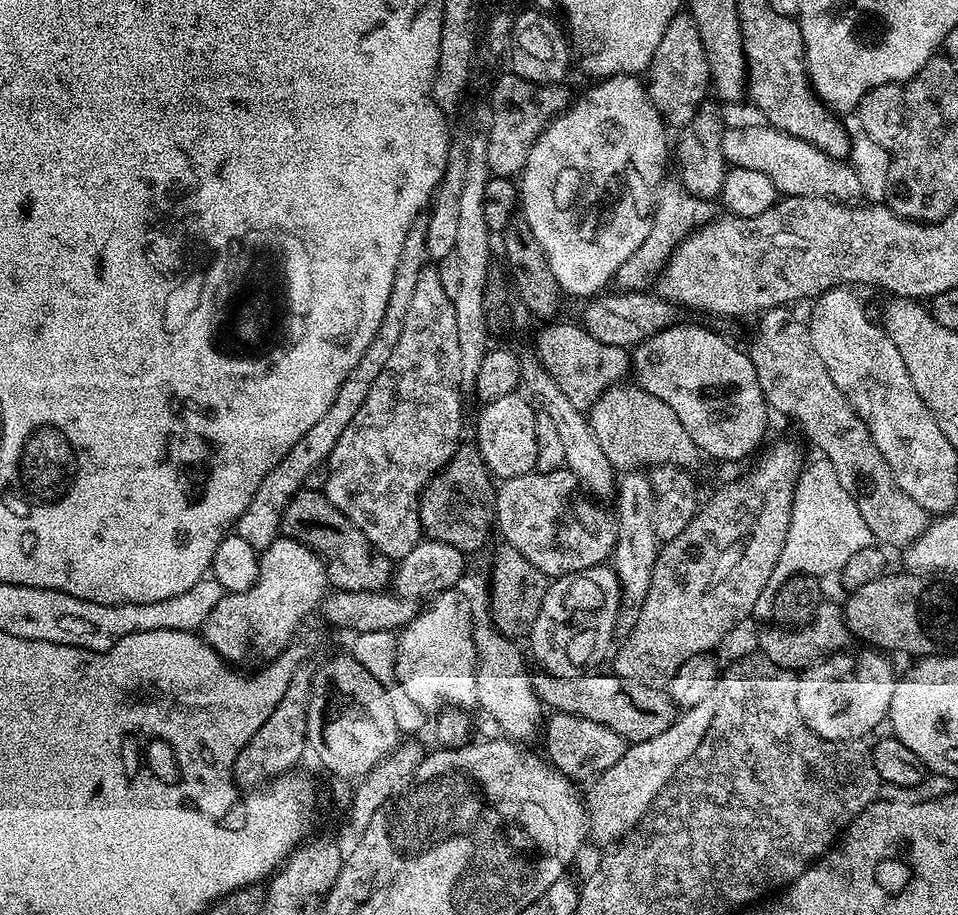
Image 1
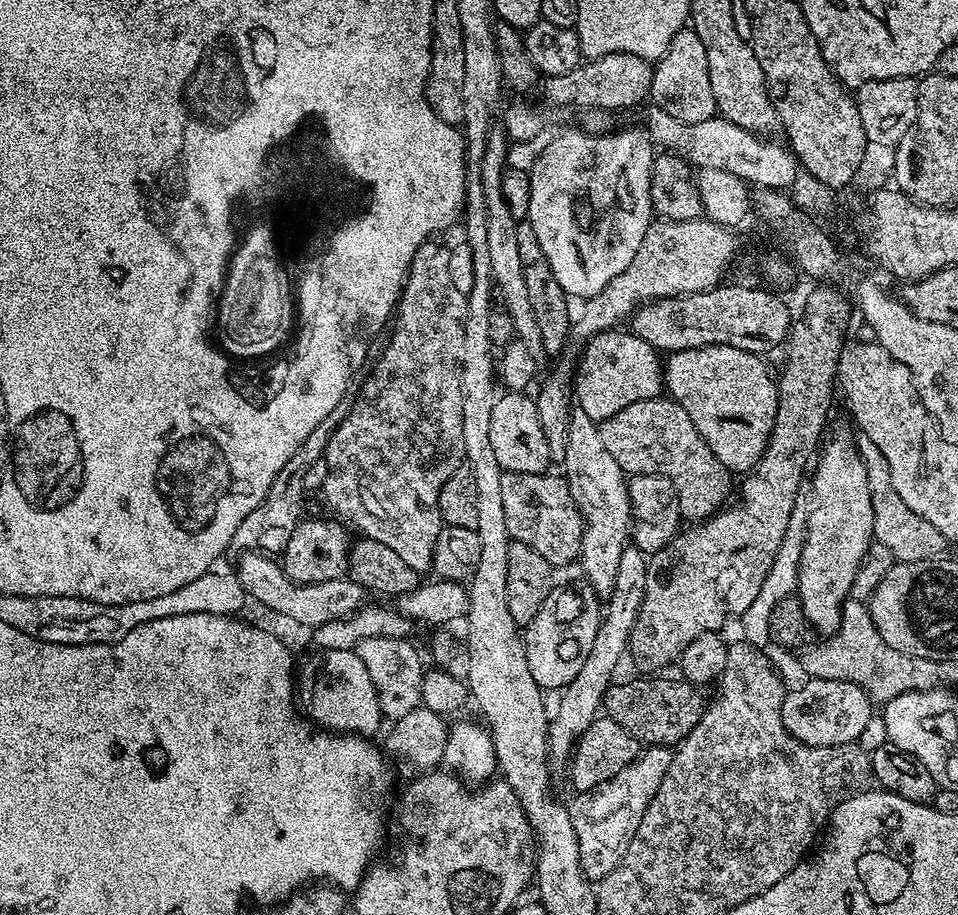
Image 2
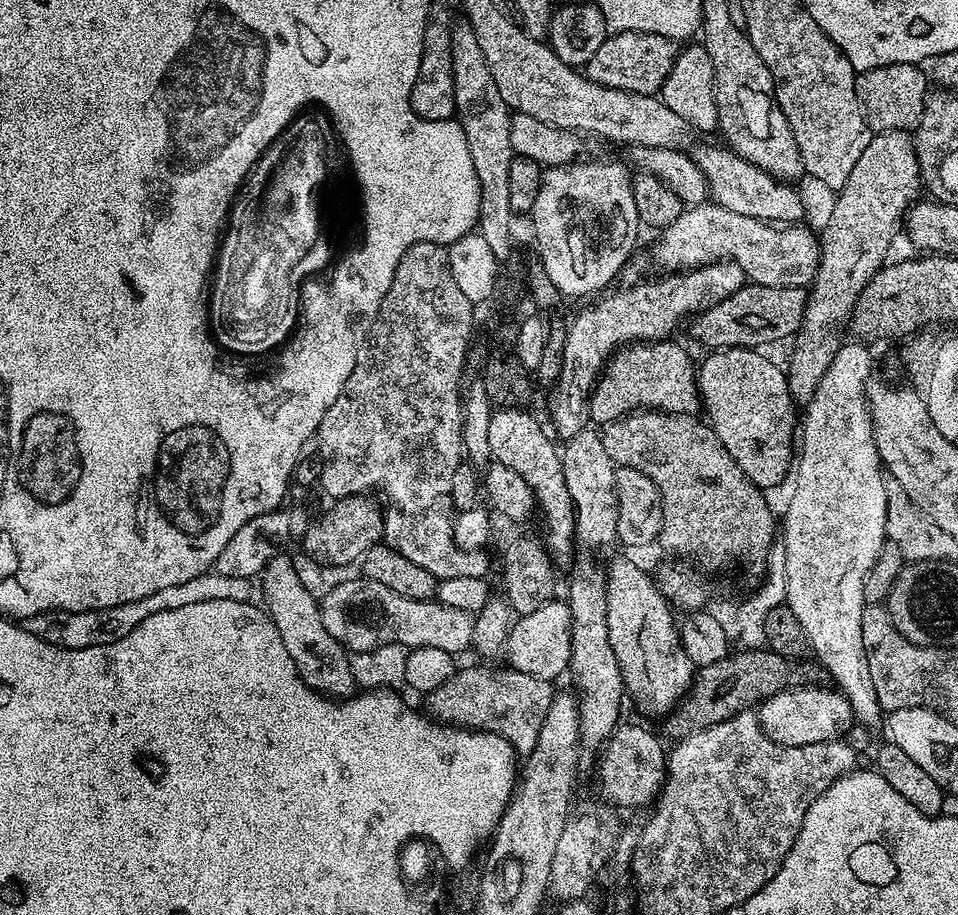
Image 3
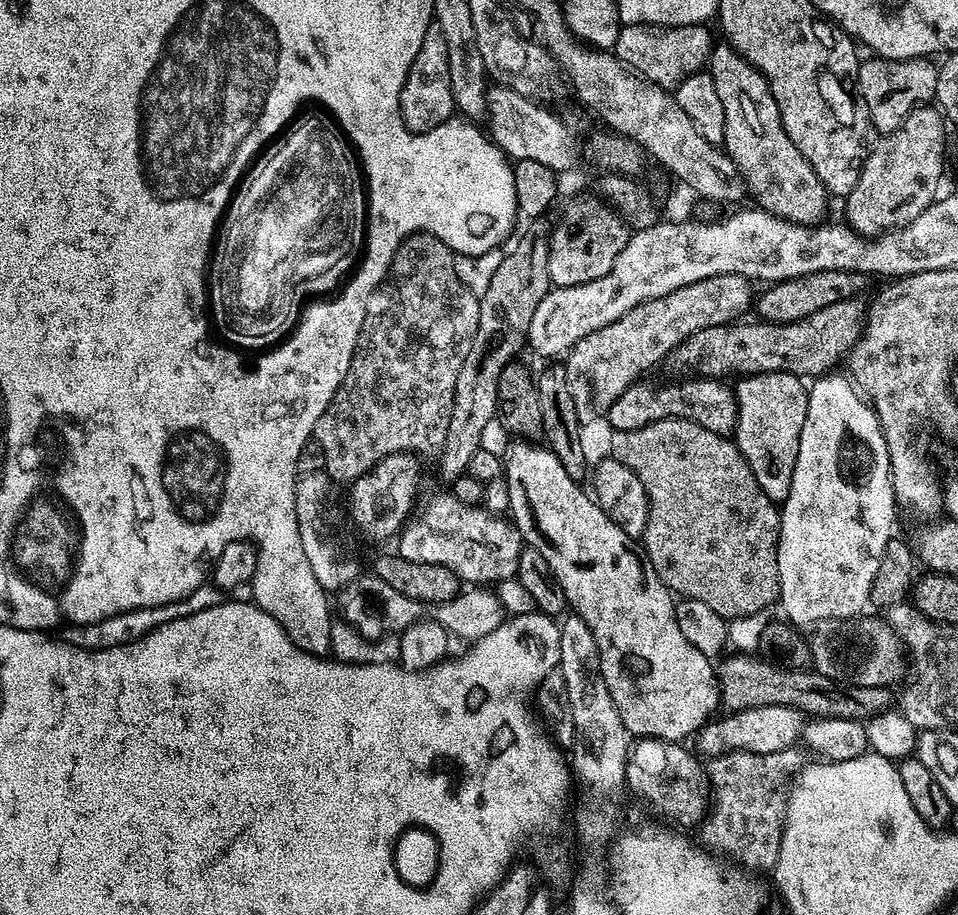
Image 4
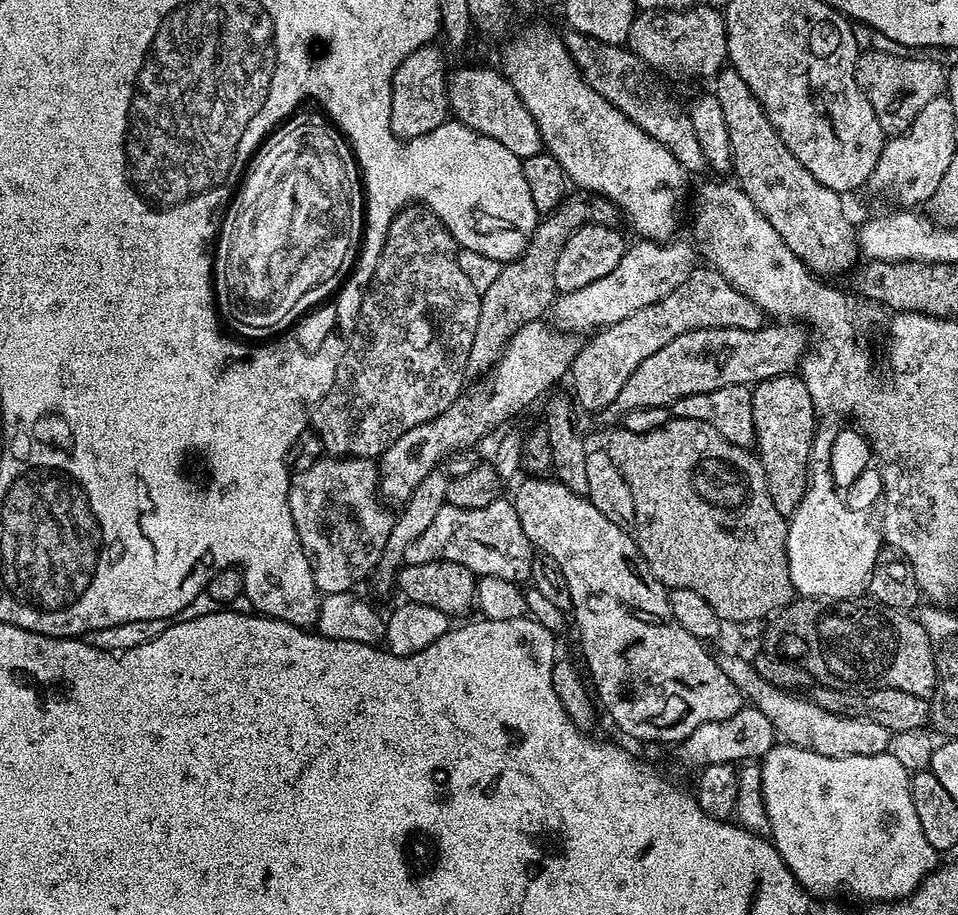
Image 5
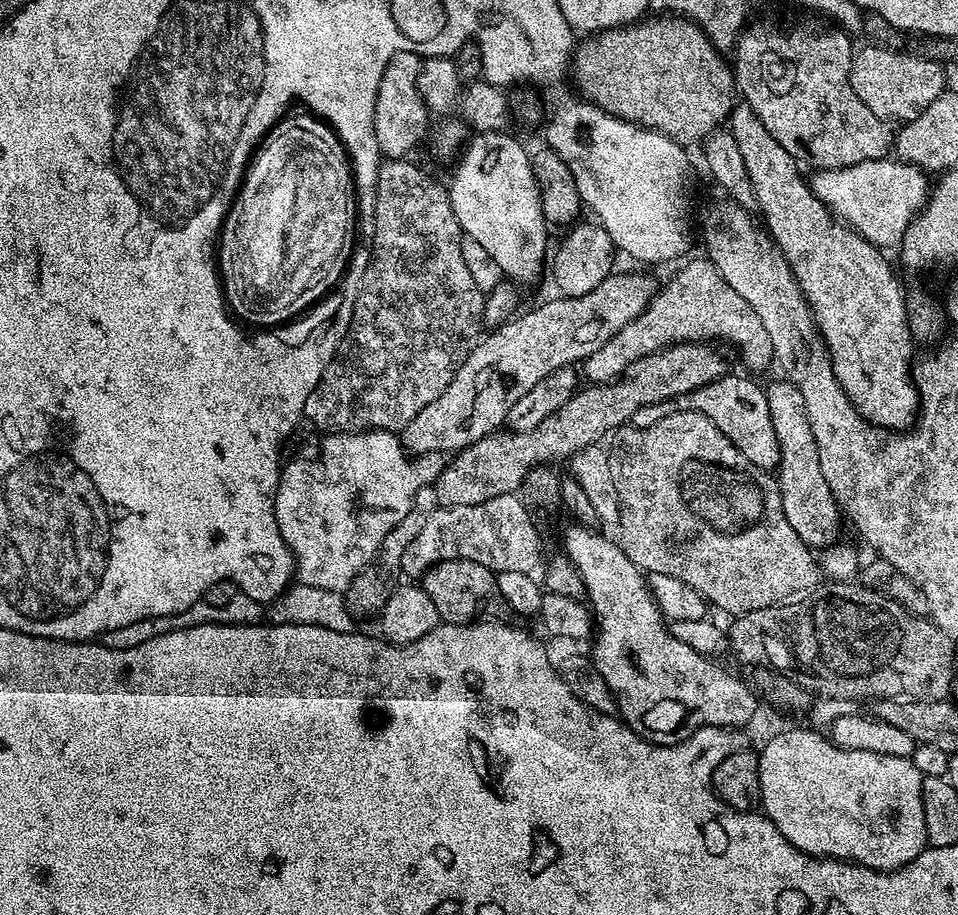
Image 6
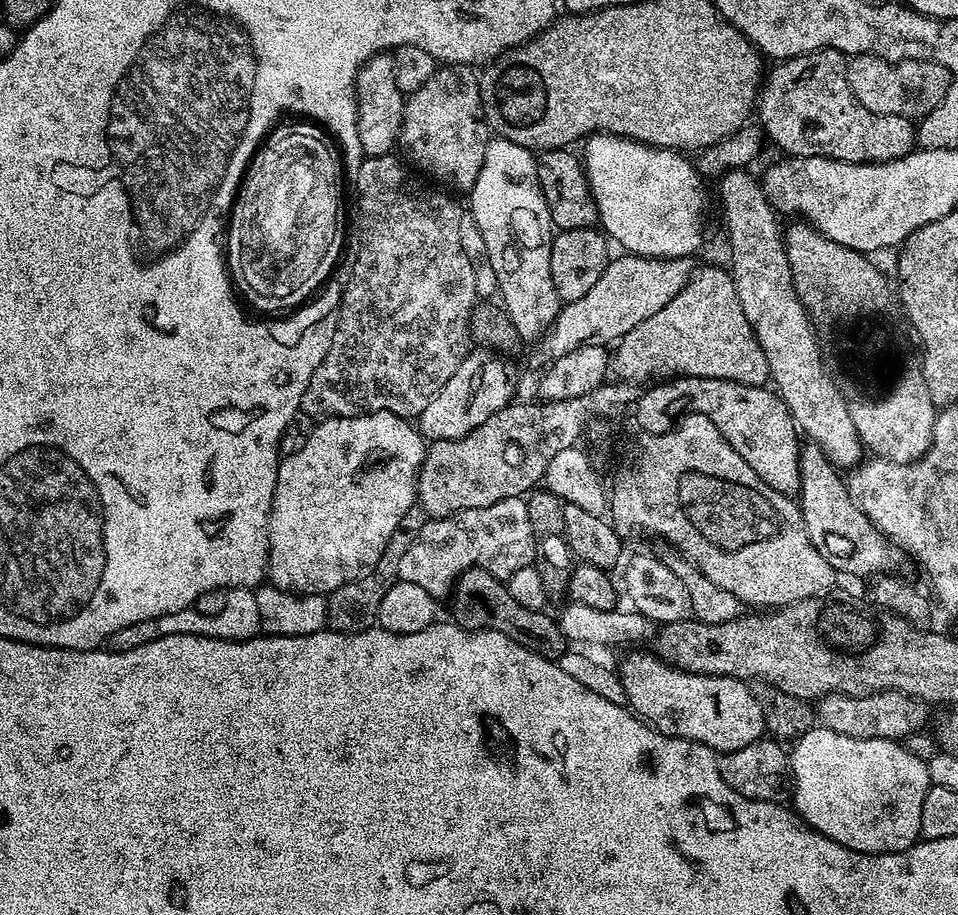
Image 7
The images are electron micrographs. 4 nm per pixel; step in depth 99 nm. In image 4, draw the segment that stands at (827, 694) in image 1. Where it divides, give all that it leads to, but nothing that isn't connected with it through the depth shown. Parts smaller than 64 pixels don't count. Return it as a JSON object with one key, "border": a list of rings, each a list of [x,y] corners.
{"border":[[[758,706],[743,708],[741,712],[728,712],[721,720],[709,719],[695,733],[694,741],[700,747],[699,755],[704,758],[721,756],[723,752],[757,752],[770,754],[793,747],[801,739],[806,717],[803,712],[790,706]]]}

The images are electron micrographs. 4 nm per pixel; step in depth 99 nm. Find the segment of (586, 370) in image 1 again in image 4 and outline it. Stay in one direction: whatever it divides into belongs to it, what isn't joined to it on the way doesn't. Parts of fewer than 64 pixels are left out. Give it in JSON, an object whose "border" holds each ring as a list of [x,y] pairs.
{"border":[[[640,378],[629,385],[606,413],[612,432],[638,430],[659,420],[689,420],[714,430],[714,434],[731,437],[736,431],[736,402],[731,387],[724,386],[720,378],[676,378],[673,384],[655,384],[648,378]]]}

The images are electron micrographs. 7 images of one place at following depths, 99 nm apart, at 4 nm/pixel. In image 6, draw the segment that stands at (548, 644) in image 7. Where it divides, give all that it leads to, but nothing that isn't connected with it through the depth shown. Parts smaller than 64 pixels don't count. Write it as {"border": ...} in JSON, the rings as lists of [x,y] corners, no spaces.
{"border":[[[459,556],[457,560],[443,560],[432,565],[422,577],[422,587],[434,602],[443,623],[479,624],[509,619],[510,609],[506,598],[502,598],[502,590],[498,590],[496,573],[473,560]]]}

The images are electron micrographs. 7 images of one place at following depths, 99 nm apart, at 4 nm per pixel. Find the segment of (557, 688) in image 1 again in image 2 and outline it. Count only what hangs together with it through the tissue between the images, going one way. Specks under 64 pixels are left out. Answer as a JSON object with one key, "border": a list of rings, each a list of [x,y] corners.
{"border":[[[624,680],[613,683],[604,695],[603,711],[607,719],[618,722],[644,746],[676,746],[698,726],[706,699],[697,685],[680,680]]]}

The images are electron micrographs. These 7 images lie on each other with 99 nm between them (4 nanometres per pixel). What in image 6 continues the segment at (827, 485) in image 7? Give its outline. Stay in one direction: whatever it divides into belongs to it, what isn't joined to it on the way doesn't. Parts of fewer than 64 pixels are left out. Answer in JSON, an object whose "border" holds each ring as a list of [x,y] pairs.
{"border":[[[777,378],[772,385],[767,385],[766,391],[770,422],[774,422],[774,434],[778,434],[780,447],[778,483],[782,514],[786,514],[786,522],[794,526],[794,534],[798,534],[804,544],[814,550],[827,549],[841,539],[842,508],[836,503],[830,486],[826,486],[826,477],[818,462],[818,442],[814,442],[814,430],[810,430],[810,418],[806,414],[802,390],[798,390],[798,386],[794,386],[789,380]]]}

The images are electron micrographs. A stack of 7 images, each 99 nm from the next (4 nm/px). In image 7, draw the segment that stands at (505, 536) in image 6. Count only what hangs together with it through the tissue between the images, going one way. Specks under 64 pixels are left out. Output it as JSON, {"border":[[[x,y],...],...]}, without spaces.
{"border":[[[515,496],[494,506],[467,508],[451,516],[429,519],[410,542],[402,562],[398,562],[400,580],[422,586],[437,602],[451,593],[455,582],[467,568],[484,568],[490,574],[506,578],[514,570],[529,567],[536,558],[536,535],[528,513],[527,499]]]}

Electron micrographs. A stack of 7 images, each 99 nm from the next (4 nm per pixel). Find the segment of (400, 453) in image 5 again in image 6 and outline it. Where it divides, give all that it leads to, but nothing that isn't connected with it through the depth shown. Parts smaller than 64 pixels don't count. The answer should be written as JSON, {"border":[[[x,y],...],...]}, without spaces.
{"border":[[[620,272],[608,276],[598,286],[594,286],[594,290],[590,290],[590,294],[582,294],[581,296],[565,296],[561,295],[560,300],[548,300],[545,304],[540,304],[537,308],[532,308],[529,312],[521,311],[519,314],[513,315],[511,320],[499,326],[493,327],[492,332],[483,337],[472,349],[472,353],[467,356],[462,367],[454,374],[454,378],[450,382],[450,386],[446,386],[446,390],[442,390],[442,394],[438,394],[438,398],[434,398],[434,402],[430,402],[430,406],[425,406],[422,410],[418,410],[418,414],[414,414],[414,418],[402,430],[402,443],[409,453],[416,456],[425,456],[427,452],[443,452],[445,454],[455,454],[461,452],[463,448],[469,448],[474,442],[478,442],[482,438],[486,438],[492,432],[503,429],[505,427],[511,407],[514,406],[518,398],[525,396],[542,378],[546,378],[548,374],[554,374],[554,370],[559,368],[567,368],[569,366],[579,365],[588,359],[590,354],[594,354],[594,350],[598,350],[601,346],[606,346],[606,342],[610,342],[610,338],[614,338],[614,334],[618,334],[618,330],[622,330],[622,326],[626,326],[634,318],[638,318],[638,314],[642,314],[642,310],[646,310],[646,306],[651,302],[652,297],[658,291],[658,284],[655,284],[648,276],[643,276],[640,272]]]}

